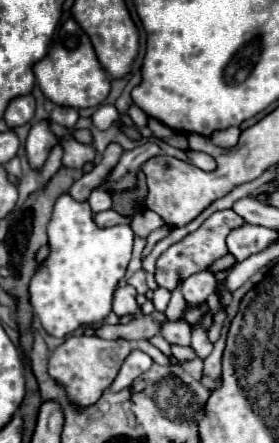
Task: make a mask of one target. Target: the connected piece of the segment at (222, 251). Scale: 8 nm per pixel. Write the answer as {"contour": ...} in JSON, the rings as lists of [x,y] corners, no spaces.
{"contour":[[[231,208],[227,210],[219,210],[215,214],[211,214],[195,232],[187,234],[183,240],[179,240],[177,244],[173,244],[171,248],[167,248],[159,260],[157,260],[157,270],[155,270],[155,282],[157,286],[161,288],[167,288],[169,292],[177,286],[177,282],[183,282],[185,278],[189,278],[191,274],[197,274],[197,272],[203,272],[207,270],[215,260],[219,260],[221,256],[225,256],[229,250],[227,250],[227,244],[225,244],[225,238],[231,230],[243,226],[245,220],[239,218],[239,214],[235,214]]]}

